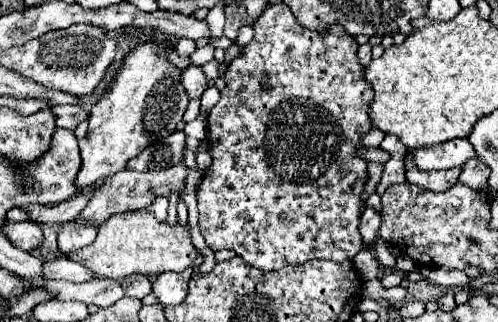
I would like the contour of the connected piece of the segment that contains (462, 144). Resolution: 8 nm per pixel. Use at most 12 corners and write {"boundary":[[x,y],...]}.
{"boundary":[[467,138],[411,154],[421,170],[449,170],[477,156]]}

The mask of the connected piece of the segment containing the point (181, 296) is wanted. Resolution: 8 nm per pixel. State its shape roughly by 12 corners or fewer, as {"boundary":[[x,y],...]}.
{"boundary":[[194,267],[163,272],[153,280],[153,294],[159,304],[181,304],[187,296]]}

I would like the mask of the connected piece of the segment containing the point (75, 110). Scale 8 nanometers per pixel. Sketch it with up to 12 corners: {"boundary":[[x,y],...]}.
{"boundary":[[55,106],[57,126],[75,130],[87,112],[81,106]]}

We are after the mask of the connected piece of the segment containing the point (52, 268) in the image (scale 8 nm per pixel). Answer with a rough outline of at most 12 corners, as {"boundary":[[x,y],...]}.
{"boundary":[[65,256],[47,260],[43,276],[89,282],[97,278]]}

